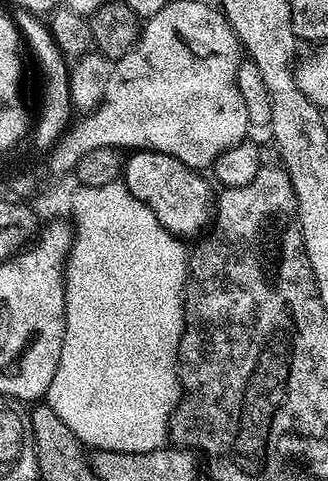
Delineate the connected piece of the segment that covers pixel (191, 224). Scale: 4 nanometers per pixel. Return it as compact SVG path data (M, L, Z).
M134 150L123 162L123 181L131 196L146 202L160 222L178 236L200 235L210 225L215 194L214 191L209 191L205 177L204 173L175 160L175 156L154 150Z

